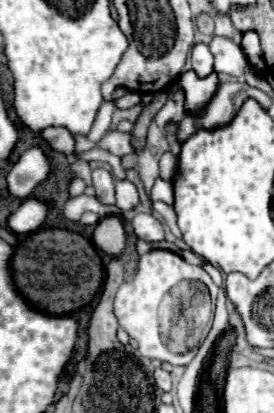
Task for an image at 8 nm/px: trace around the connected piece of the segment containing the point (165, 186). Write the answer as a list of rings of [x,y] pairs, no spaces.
[[[156,179],[154,187],[152,187],[152,193],[150,193],[152,201],[162,201],[162,203],[172,203],[172,185],[164,179]]]

